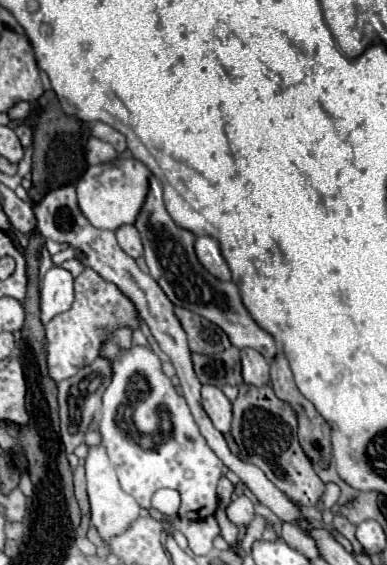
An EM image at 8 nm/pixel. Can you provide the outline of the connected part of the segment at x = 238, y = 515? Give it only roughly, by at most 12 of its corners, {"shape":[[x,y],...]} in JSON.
{"shape":[[247,496],[227,506],[227,516],[237,526],[249,526],[255,510]]}

